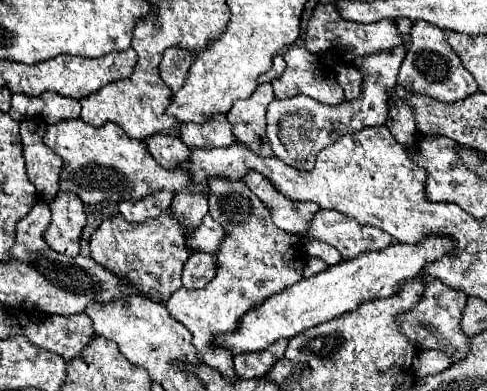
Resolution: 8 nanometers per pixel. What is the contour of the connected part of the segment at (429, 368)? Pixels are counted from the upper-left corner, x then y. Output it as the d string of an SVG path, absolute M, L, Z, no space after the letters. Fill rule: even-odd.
M426 349L426 351L420 351L416 357L414 357L414 371L416 375L436 375L436 373L442 373L444 369L448 369L452 365L452 361L448 359L446 353L438 351L438 349Z

